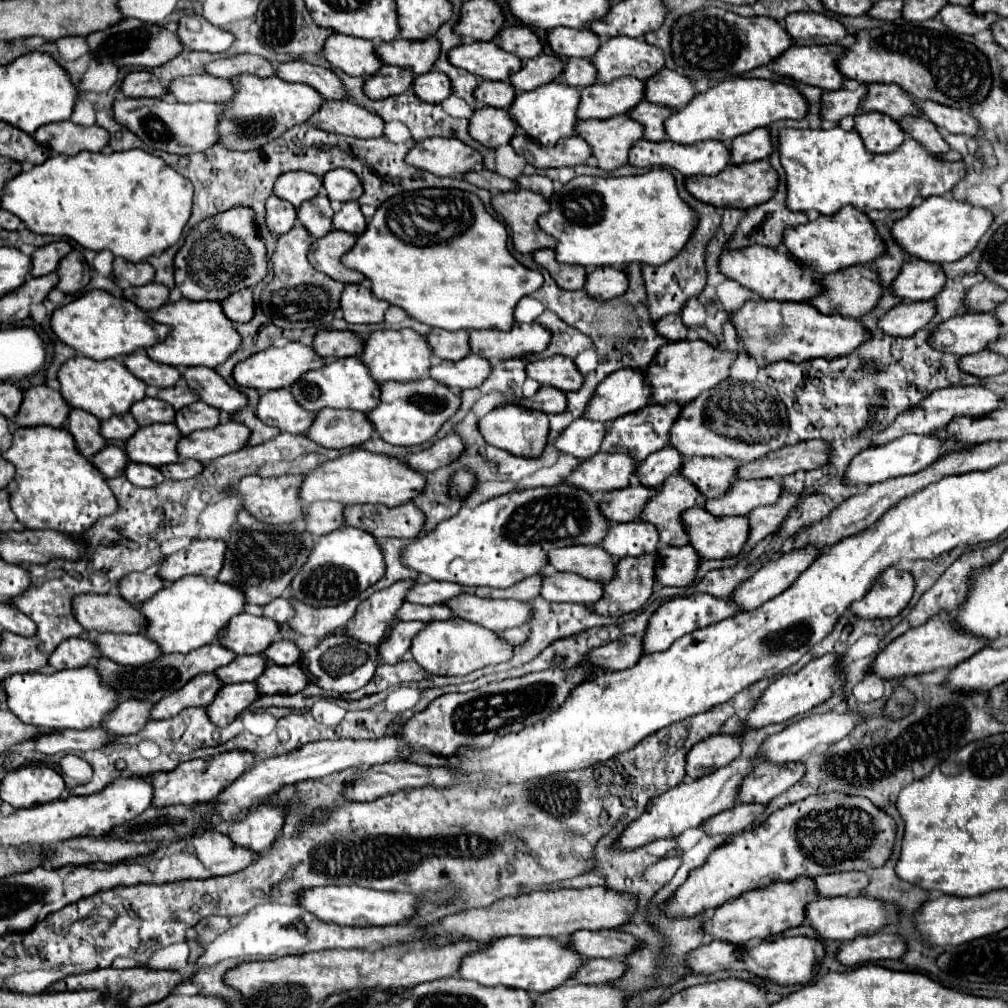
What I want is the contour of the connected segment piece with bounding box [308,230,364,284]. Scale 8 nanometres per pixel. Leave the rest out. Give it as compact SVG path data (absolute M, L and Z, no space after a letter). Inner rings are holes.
M332 230L330 234L326 234L324 238L318 238L312 242L310 246L310 264L328 274L330 278L344 282L344 284L358 284L364 280L364 276L360 272L354 272L350 268L346 268L340 258L352 250L352 246L356 244L356 236L354 234L346 234L340 230Z

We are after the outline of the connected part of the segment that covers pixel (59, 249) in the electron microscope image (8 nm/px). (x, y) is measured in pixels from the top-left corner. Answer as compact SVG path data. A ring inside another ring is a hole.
M60 240L60 242L52 242L48 246L42 246L38 248L34 254L32 254L32 260L34 260L34 268L30 272L30 276L44 276L44 274L50 274L58 268L62 256L68 256L72 252L72 246L66 242L66 240Z

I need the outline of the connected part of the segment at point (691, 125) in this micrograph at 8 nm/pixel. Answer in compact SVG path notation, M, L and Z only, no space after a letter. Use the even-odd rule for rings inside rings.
M730 78L718 86L702 92L686 108L678 110L666 120L668 138L698 138L702 140L734 140L760 126L770 126L782 118L804 118L808 114L808 102L790 84L760 80L760 78Z

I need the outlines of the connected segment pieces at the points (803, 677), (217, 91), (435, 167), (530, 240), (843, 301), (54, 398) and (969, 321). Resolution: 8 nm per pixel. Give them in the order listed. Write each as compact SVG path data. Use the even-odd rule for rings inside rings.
M826 654L822 658L810 660L800 672L784 674L784 676L776 678L766 688L766 692L760 696L760 700L754 704L750 714L742 720L742 728L754 728L756 730L756 728L762 728L768 724L782 724L782 722L786 722L798 714L806 714L808 710L812 710L814 706L818 706L826 698L830 698L830 694L834 690L840 690L842 684L844 684L844 680L840 678L834 654Z
M208 74L184 76L170 84L170 94L178 102L216 102L224 104L234 98L234 86L230 80L222 80Z
M430 138L416 142L406 156L408 164L434 176L464 176L482 168L482 154L458 138Z
M530 190L506 192L494 196L492 206L512 228L512 242L518 252L528 254L558 244L558 240L538 226L538 218L550 212L550 202L544 196Z
M854 266L834 272L830 276L818 276L818 282L826 286L826 292L818 298L812 298L810 304L822 314L842 314L850 318L862 318L866 312L874 310L882 298L884 286L880 284L880 274L872 266Z
M32 386L24 394L24 402L14 418L18 426L64 426L70 414L70 404L64 400L60 390L48 386Z
M966 312L934 328L930 344L956 356L966 356L988 348L1000 338L1002 324L992 312Z

